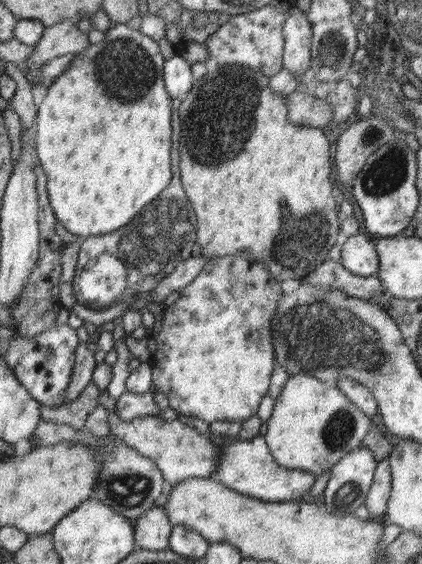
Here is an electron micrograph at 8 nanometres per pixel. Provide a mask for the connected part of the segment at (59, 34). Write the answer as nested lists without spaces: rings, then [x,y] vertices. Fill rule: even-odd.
[[[63,21],[63,23],[57,23],[57,25],[51,25],[51,27],[45,28],[41,39],[34,45],[34,50],[31,52],[29,59],[23,61],[26,68],[29,69],[28,72],[33,74],[36,79],[34,83],[31,83],[31,85],[33,85],[32,87],[40,87],[40,85],[42,85],[42,81],[40,81],[38,75],[40,74],[41,66],[45,62],[53,59],[53,57],[61,57],[69,53],[77,54],[81,50],[84,50],[89,44],[88,35],[79,31],[78,27],[73,25],[71,21]]]

